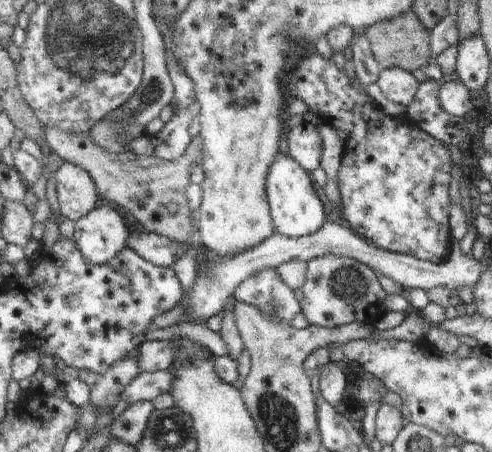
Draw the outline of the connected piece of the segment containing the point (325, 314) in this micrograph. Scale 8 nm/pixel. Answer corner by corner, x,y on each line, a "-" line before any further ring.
326,255
312,258
306,263
306,281
302,286
302,300
300,300
301,313
306,321
313,326
326,329
334,329
358,321
359,323
372,325
377,321
384,311
383,299
387,294
379,285
378,278
364,264
358,260
337,255

